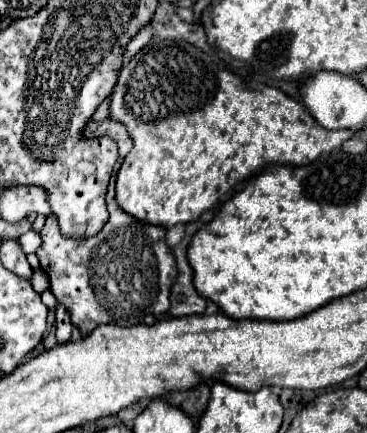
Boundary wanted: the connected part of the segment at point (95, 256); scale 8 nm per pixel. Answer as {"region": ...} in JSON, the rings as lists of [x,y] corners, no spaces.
{"region":[[[113,182],[107,194],[107,208],[111,214],[109,222],[103,226],[99,234],[91,238],[75,240],[75,238],[61,236],[55,216],[47,216],[47,222],[39,232],[43,238],[43,244],[37,250],[37,258],[39,258],[41,268],[51,280],[49,288],[55,294],[55,298],[69,308],[71,322],[73,326],[81,330],[83,336],[87,336],[99,324],[115,322],[119,326],[135,326],[135,324],[141,324],[143,316],[147,314],[165,314],[169,310],[171,284],[177,276],[175,258],[165,240],[165,228],[153,226],[153,224],[141,224],[133,216],[129,216],[125,210],[121,210],[115,200]]]}

